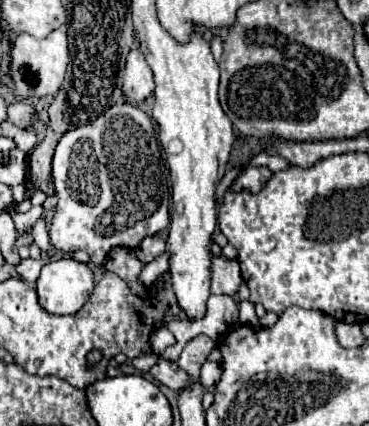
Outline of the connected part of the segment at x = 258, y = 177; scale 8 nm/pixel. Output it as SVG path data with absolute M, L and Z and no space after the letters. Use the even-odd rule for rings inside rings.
M265 166L259 168L245 168L241 172L241 176L231 184L235 186L235 190L259 190L259 186L263 186L263 182L271 178L271 170Z

